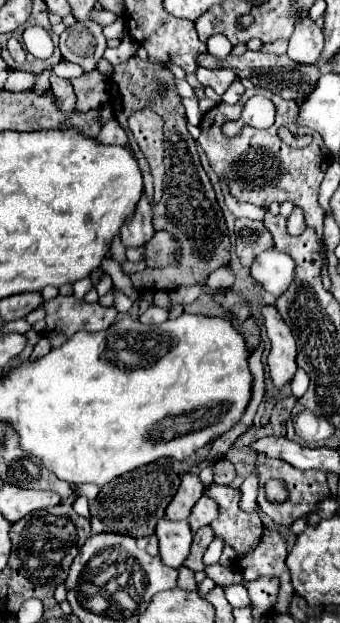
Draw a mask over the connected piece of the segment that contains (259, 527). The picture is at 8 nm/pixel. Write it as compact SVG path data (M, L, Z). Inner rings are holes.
M213 483L205 489L205 495L213 497L219 503L219 517L211 523L215 537L233 547L237 551L237 557L245 557L259 543L259 537L263 533L263 521L257 515L239 509L239 489Z

